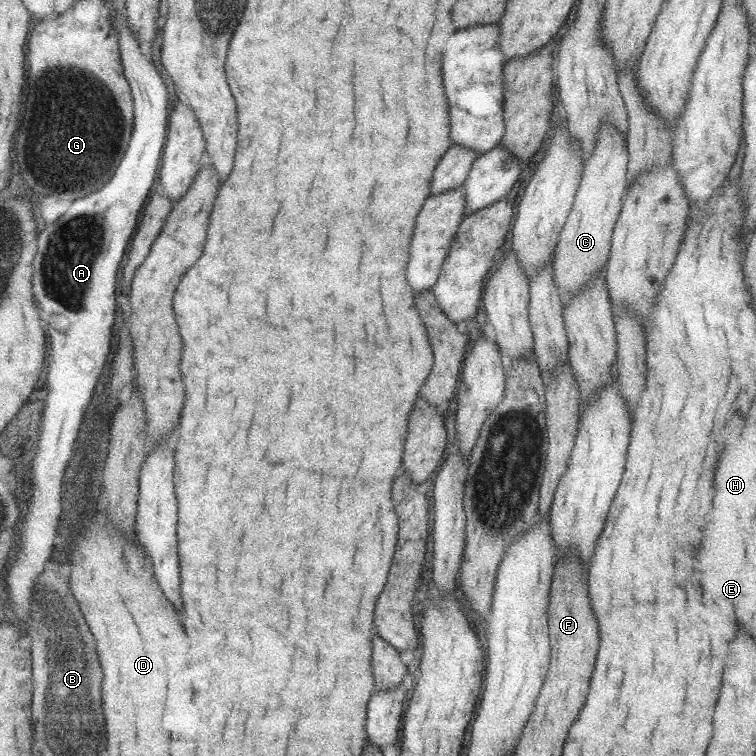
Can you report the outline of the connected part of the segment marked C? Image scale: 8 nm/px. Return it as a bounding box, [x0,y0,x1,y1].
[552,122,629,303]

